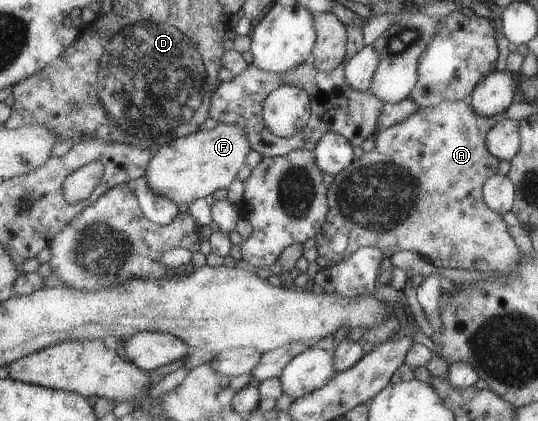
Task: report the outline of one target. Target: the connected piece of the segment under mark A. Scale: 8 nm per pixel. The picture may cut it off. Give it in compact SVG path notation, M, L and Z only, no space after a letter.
M468 99L458 101L442 101L436 106L420 107L416 112L412 112L408 118L393 124L372 138L374 148L369 152L363 152L359 158L353 158L353 162L343 168L338 174L332 178L329 191L326 196L329 198L329 214L326 215L326 222L321 226L321 230L314 237L317 246L317 260L321 264L332 265L340 262L342 258L350 256L352 252L356 252L356 248L372 246L379 248L384 256L389 257L398 251L412 251L416 254L424 254L423 258L427 259L436 268L462 268L462 270L476 270L476 272L494 272L502 274L510 274L516 272L516 264L518 264L518 247L514 244L510 234L508 234L508 225L502 220L502 215L494 212L481 197L481 188L490 176L497 174L499 160L489 152L485 145L485 136L496 121L492 117L476 116L474 110L470 108Z

